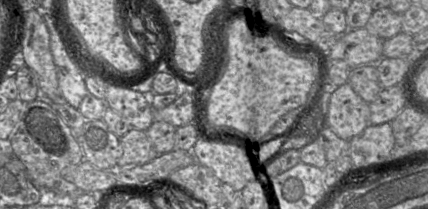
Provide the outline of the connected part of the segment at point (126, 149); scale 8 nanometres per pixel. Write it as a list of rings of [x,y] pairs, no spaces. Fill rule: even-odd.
[[[131,129],[120,138],[120,167],[145,164],[158,155],[146,131]]]

